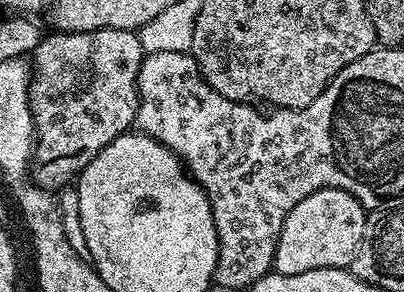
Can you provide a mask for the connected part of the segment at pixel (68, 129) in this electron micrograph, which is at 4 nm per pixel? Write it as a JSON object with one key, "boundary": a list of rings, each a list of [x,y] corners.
{"boundary":[[[95,30],[94,32],[82,32],[81,34],[52,32],[49,33],[49,35],[49,38],[48,35],[41,37],[40,43],[38,43],[30,58],[28,103],[30,104],[32,125],[34,127],[34,153],[30,158],[30,175],[32,174],[33,180],[36,181],[33,183],[35,183],[39,189],[56,192],[61,188],[67,187],[73,179],[86,169],[90,164],[90,160],[94,160],[94,156],[98,156],[103,152],[116,137],[125,133],[125,131],[135,123],[136,109],[140,103],[140,98],[136,94],[136,77],[138,76],[140,65],[144,62],[146,55],[140,43],[139,33],[130,30]]]}

